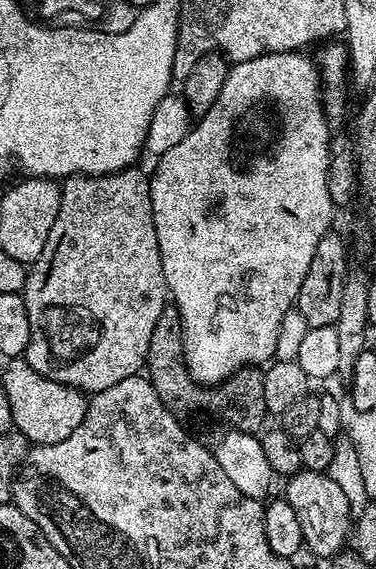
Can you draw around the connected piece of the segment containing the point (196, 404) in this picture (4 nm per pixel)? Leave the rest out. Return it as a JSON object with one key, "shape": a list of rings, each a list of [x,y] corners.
{"shape":[[[173,304],[167,305],[157,316],[153,337],[149,340],[149,352],[145,363],[146,377],[150,378],[161,404],[176,416],[199,414],[204,410],[236,430],[255,432],[269,411],[265,404],[265,376],[259,366],[242,366],[235,374],[230,374],[218,386],[200,386],[191,379],[189,368],[183,355],[183,326],[179,322],[179,310]]]}

